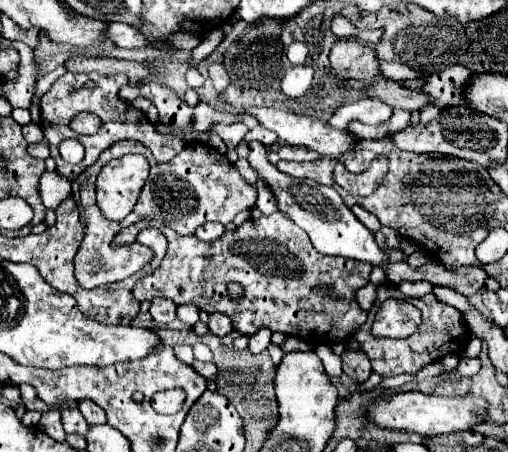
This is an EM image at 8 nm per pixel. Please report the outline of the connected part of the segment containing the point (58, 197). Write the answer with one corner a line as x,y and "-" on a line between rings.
46,171
40,178
39,194
47,209
55,210
71,194
71,182
56,171

